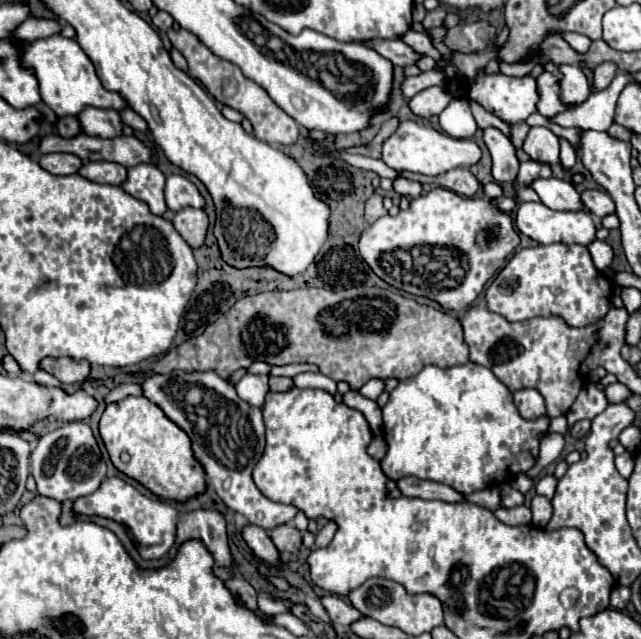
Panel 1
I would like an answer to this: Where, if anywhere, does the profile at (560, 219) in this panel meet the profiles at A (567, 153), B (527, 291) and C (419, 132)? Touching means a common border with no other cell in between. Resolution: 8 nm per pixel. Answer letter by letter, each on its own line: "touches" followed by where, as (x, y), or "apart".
A: apart
B: touches (563, 243)
C: apart

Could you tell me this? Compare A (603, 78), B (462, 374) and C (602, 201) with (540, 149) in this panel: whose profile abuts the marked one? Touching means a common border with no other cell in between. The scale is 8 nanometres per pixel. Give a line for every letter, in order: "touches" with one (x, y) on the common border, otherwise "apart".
A: apart
B: apart
C: apart

